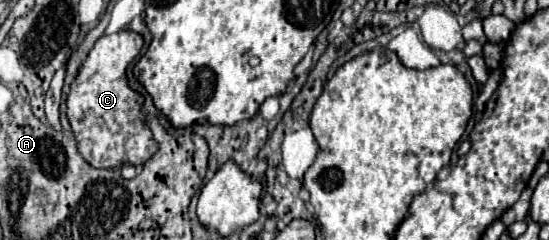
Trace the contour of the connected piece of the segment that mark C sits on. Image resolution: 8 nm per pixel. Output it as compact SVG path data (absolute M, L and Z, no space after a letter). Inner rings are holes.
M119 30L101 36L71 84L67 118L79 154L93 168L117 170L123 164L141 168L159 150L159 144L141 114L145 98L135 92L127 80L127 66L137 58L141 48L143 36L133 30Z

